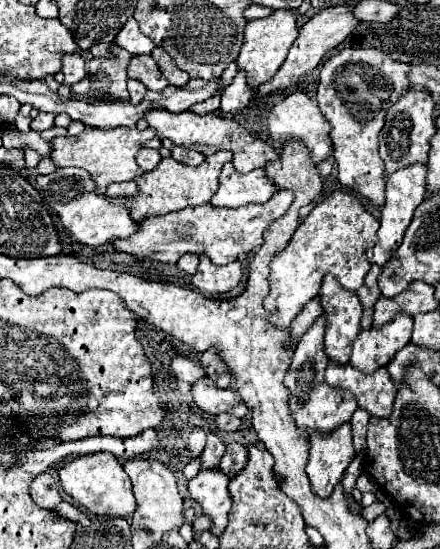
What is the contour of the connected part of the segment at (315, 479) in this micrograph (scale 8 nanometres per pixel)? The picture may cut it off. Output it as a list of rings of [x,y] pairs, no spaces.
[[[345,423],[331,435],[323,437],[315,433],[309,441],[309,461],[307,475],[311,479],[311,489],[319,497],[329,497],[335,485],[341,483],[345,469],[353,461],[353,441],[351,425]]]

